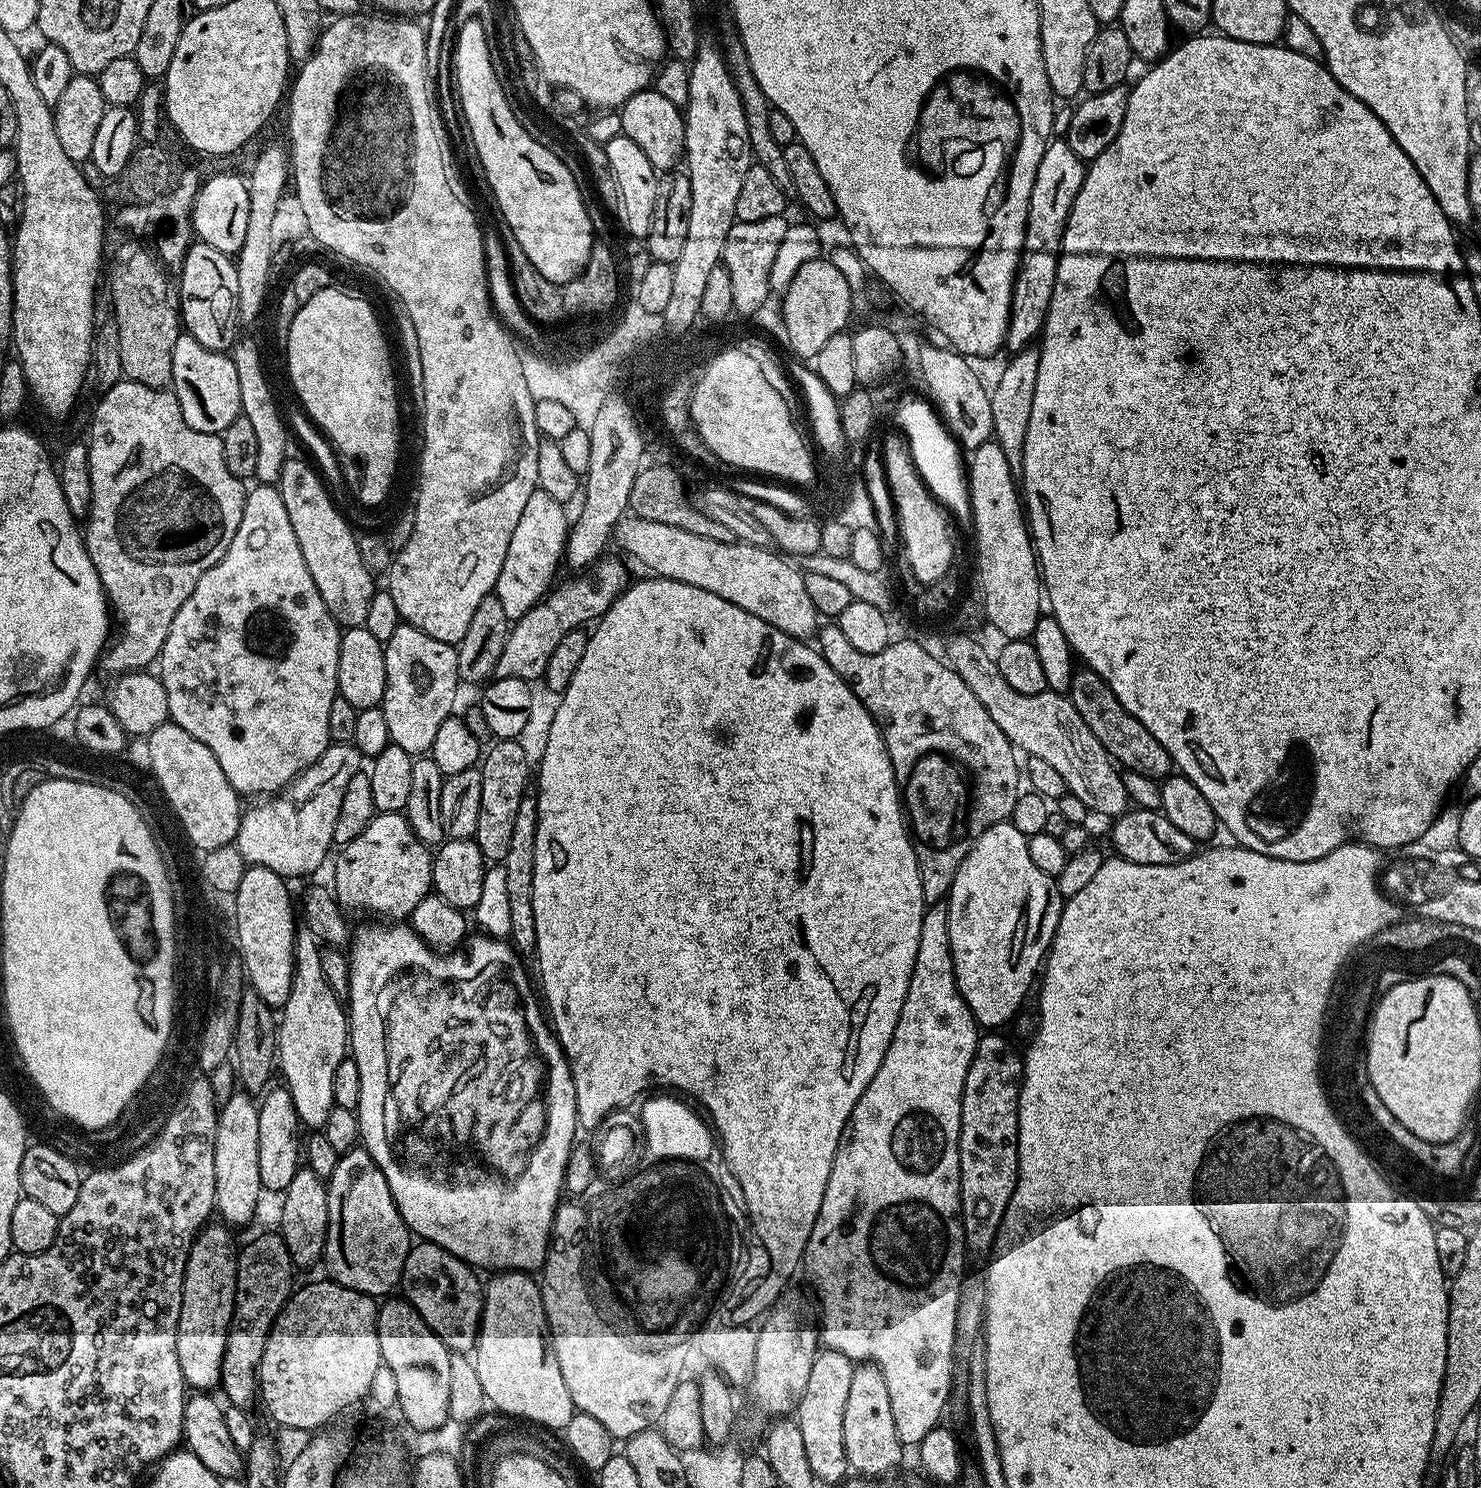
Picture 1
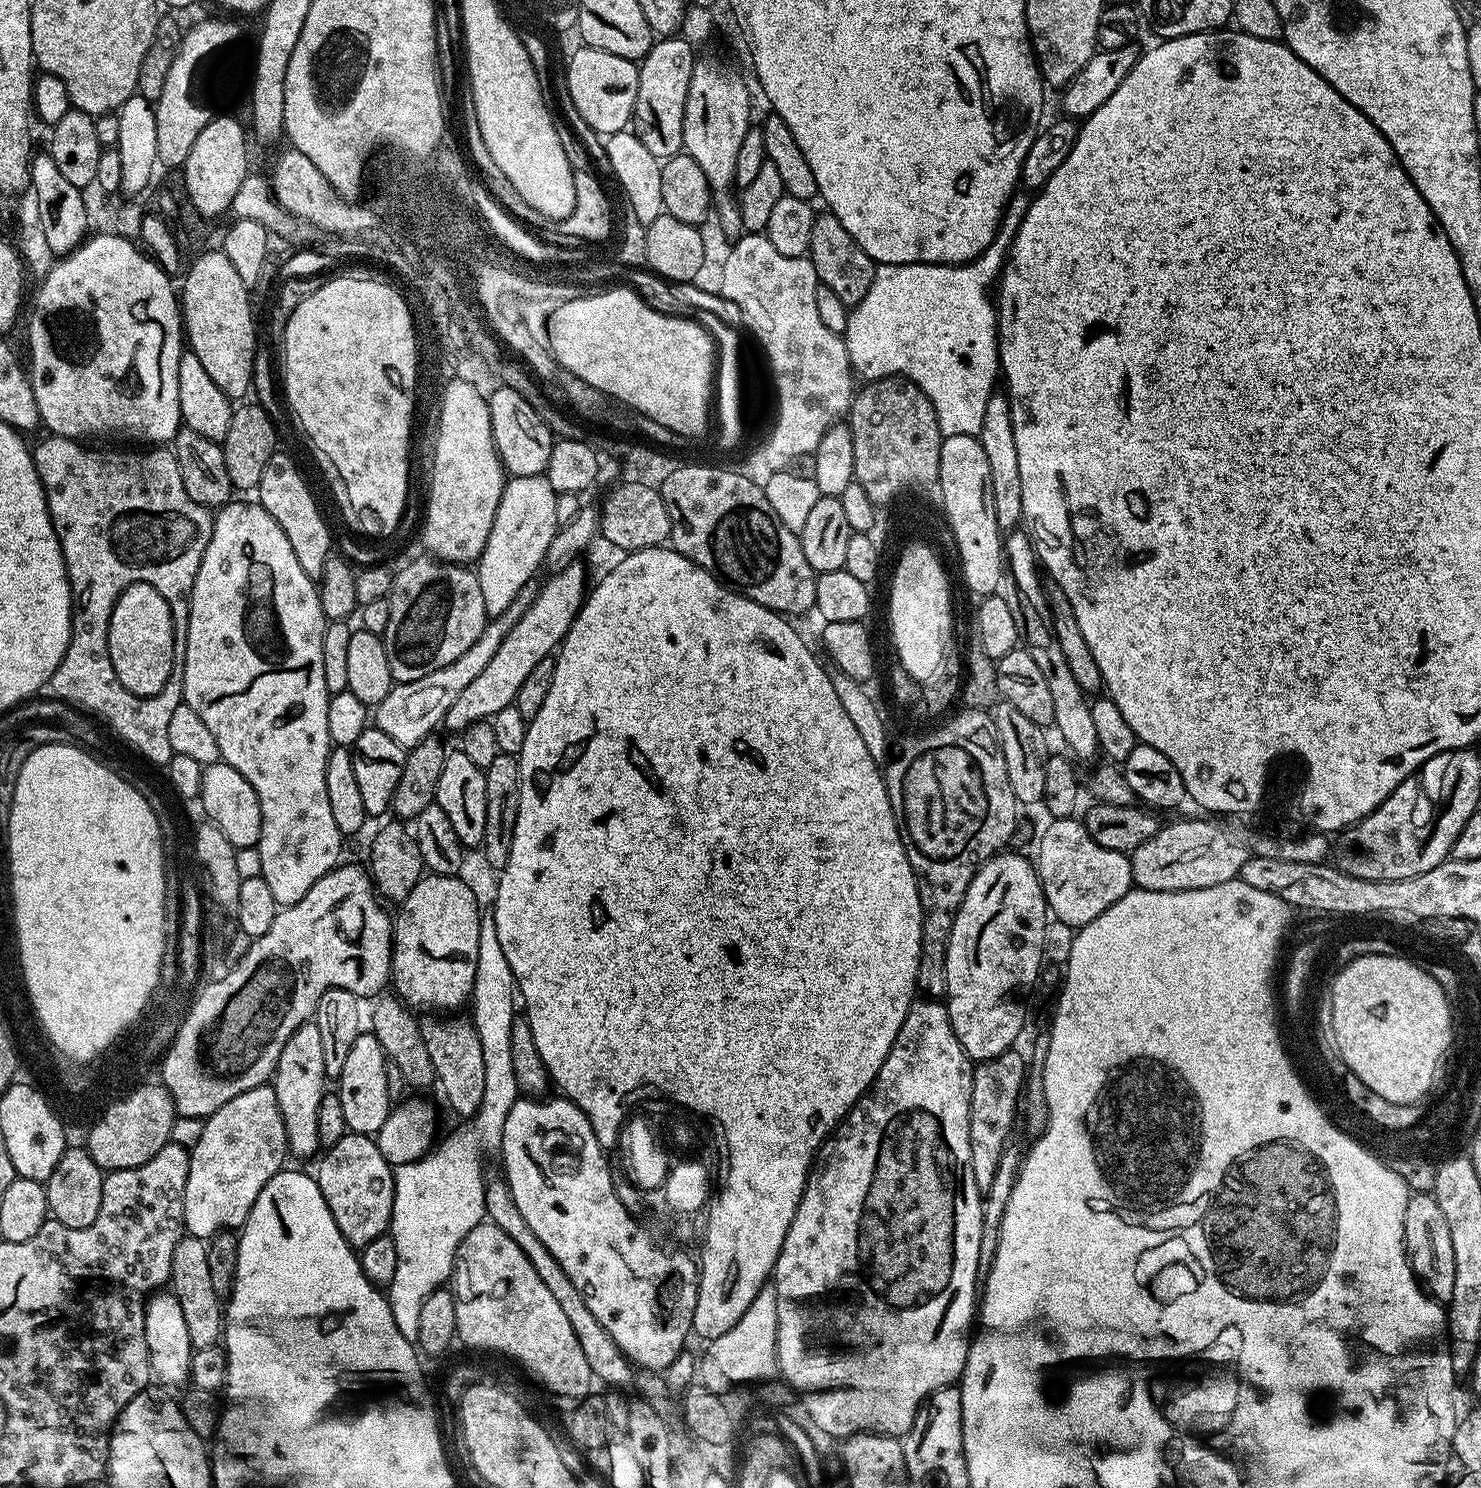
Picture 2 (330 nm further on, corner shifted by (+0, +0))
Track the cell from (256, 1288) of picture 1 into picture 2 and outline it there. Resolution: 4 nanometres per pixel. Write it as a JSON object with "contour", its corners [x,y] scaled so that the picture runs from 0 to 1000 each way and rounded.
{"contour":[[[125,830],[117,839],[115,868],[120,872],[123,883],[126,886],[126,897],[128,897],[130,907],[149,903],[151,894],[151,879],[150,873],[144,870],[142,862],[140,836],[132,831]]]}

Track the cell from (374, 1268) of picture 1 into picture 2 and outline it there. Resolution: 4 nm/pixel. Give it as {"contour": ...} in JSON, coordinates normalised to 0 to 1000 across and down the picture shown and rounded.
{"contour":[[[236,761],[226,771],[221,772],[215,780],[212,790],[217,800],[217,805],[220,805],[220,810],[223,810],[226,816],[226,821],[228,821],[228,827],[231,827],[231,832],[234,832],[238,840],[242,840],[253,835],[253,832],[260,830],[266,813],[266,785],[253,765]]]}

